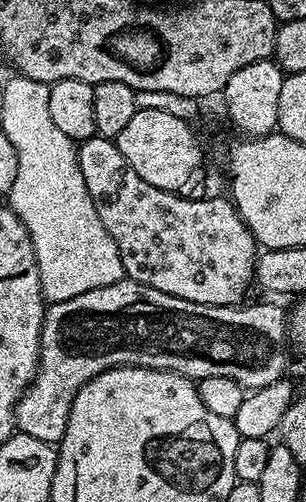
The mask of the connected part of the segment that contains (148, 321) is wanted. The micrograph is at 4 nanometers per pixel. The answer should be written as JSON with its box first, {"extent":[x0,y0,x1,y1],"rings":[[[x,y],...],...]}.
{"extent":[16,278,290,445],"rings":[[[125,278],[110,286],[98,286],[98,290],[86,290],[86,294],[78,294],[78,298],[48,304],[40,335],[40,364],[36,367],[36,376],[16,404],[16,428],[30,434],[30,438],[38,438],[38,442],[59,445],[62,434],[66,434],[66,418],[70,418],[74,394],[78,394],[90,378],[127,364],[177,372],[193,382],[211,376],[234,378],[234,382],[246,390],[265,388],[278,382],[287,373],[284,371],[288,368],[290,353],[286,312],[276,304],[252,303],[206,306],[186,302],[186,298],[174,298],[174,294],[162,294],[162,290]]]}

